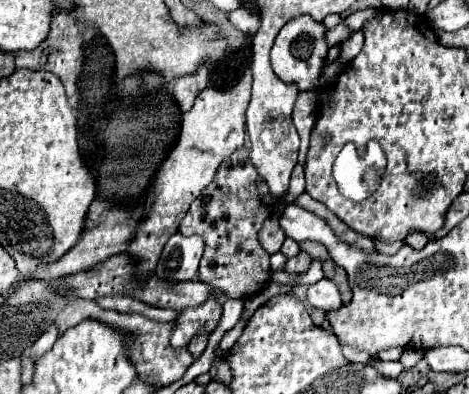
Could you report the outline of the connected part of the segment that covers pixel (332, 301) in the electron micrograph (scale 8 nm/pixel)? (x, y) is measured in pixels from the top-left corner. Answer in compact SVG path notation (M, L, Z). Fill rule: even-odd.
M321 279L315 285L309 287L307 291L307 299L313 307L329 311L329 309L339 309L341 307L341 297L339 297L339 289L337 285L333 285L333 281L329 279Z

